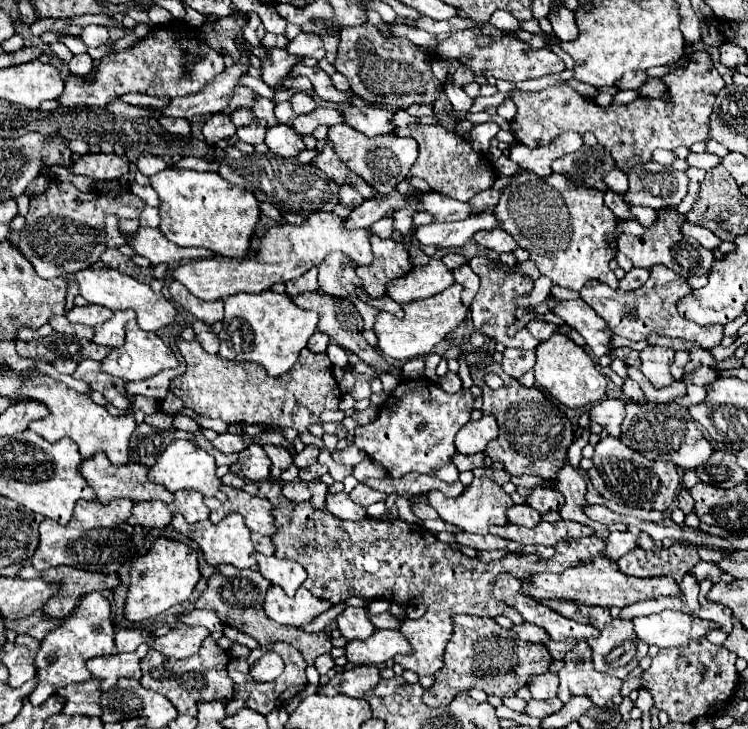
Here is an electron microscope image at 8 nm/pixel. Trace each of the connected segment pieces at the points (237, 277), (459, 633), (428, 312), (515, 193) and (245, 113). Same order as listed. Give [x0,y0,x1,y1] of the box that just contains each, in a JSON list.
[[171,211,369,301],[423,615,551,707],[375,283,467,361],[493,171,619,291],[231,107,255,127]]

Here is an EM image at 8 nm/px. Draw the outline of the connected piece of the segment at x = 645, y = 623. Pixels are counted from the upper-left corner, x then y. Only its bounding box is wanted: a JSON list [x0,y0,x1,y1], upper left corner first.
[633,611,719,649]

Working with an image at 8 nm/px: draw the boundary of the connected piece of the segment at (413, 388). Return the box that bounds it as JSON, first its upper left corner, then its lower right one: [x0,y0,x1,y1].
[353,379,473,483]

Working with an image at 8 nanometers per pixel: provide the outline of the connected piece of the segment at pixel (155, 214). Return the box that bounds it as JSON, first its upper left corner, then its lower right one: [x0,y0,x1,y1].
[139,207,159,227]

